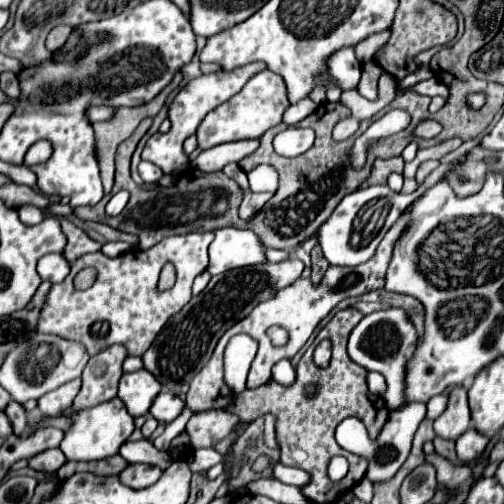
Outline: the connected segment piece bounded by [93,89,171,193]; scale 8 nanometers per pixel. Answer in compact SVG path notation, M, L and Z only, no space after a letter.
M171 89L161 91L153 101L149 101L145 105L139 105L139 107L131 107L131 109L129 107L119 107L119 109L115 109L111 119L99 121L99 123L93 125L93 131L95 131L95 155L97 155L97 161L99 161L105 193L109 193L111 185L113 185L115 149L117 149L117 145L121 141L125 141L145 117L155 117L159 113L159 109L163 107L169 91Z

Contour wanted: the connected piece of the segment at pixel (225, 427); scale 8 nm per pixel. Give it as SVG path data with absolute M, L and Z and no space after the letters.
M219 409L193 415L187 423L187 433L191 439L189 449L195 451L201 447L209 447L209 449L215 447L221 439L225 439L235 429L239 421L241 419L235 417L233 413L219 411Z

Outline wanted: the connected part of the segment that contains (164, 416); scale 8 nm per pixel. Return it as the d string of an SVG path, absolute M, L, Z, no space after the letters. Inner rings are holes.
M159 393L155 399L155 405L149 409L149 413L163 423L171 423L175 417L181 415L185 407L185 401L173 393Z

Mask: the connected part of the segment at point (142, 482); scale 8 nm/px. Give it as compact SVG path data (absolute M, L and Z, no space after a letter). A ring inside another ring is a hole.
M133 463L131 467L127 467L123 473L119 473L121 483L133 487L133 489L145 489L153 483L159 481L161 477L161 469L155 465L145 465L145 463Z

